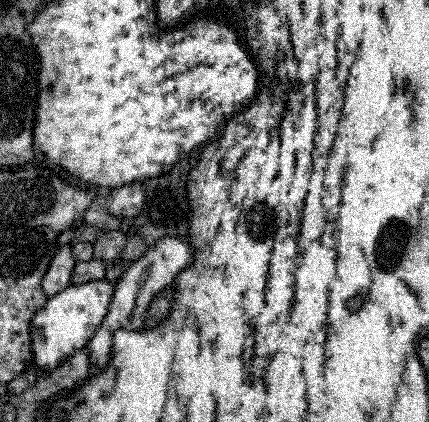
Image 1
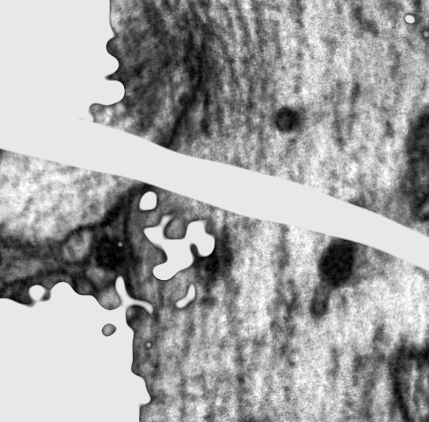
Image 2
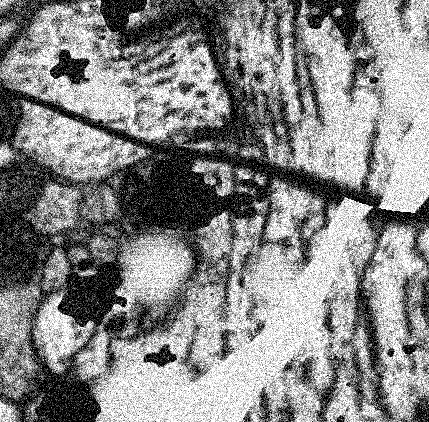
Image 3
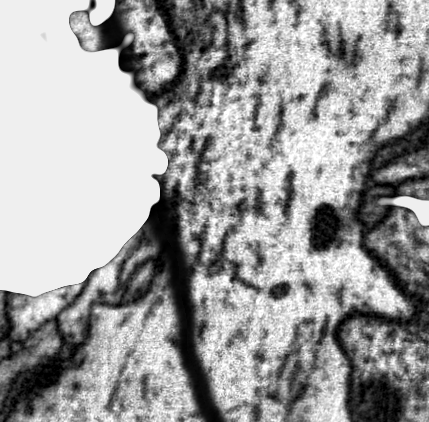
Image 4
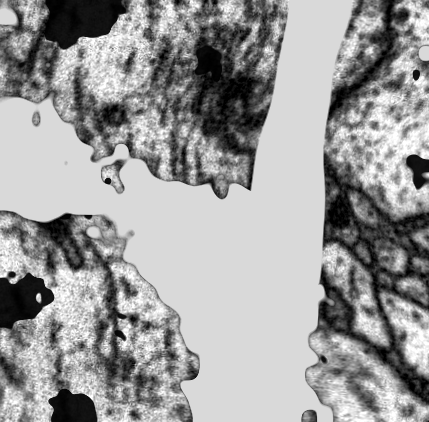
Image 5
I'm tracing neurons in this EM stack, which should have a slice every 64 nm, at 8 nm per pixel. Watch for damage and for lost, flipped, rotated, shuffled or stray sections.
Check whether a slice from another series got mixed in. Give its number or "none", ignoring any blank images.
none

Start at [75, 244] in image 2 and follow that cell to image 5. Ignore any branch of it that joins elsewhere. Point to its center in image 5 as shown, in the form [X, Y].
[362, 210]

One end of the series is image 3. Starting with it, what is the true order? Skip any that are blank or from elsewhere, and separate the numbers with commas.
3, 4, 1, 2, 5

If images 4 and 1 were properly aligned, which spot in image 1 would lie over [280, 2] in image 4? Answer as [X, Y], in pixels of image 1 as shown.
[347, 18]

